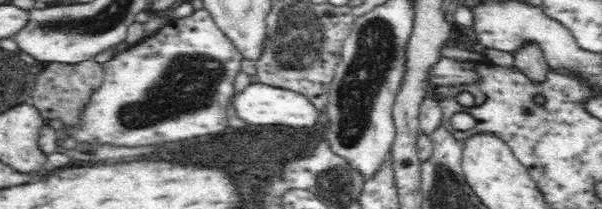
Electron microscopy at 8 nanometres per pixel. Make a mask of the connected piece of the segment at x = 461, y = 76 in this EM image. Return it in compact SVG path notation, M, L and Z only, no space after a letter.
M443 57L430 71L429 84L432 89L439 85L469 85L478 82L478 77L476 64Z

